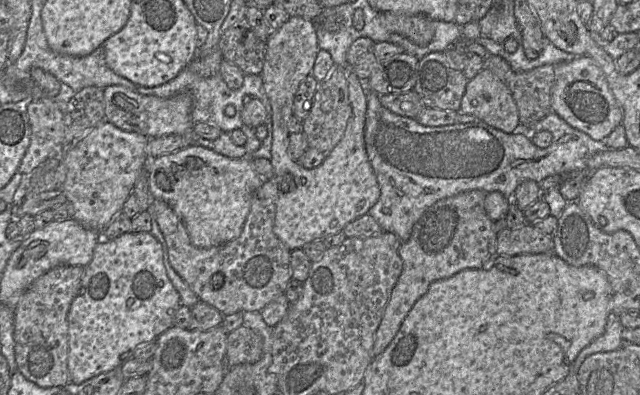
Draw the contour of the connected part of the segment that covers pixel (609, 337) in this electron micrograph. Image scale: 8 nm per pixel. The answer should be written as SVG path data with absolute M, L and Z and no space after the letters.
M610 314L604 333L579 352L575 361L571 365L570 372L578 375L579 369L584 360L594 353L609 352L622 347L621 333L623 329L624 328L619 321L619 316Z

